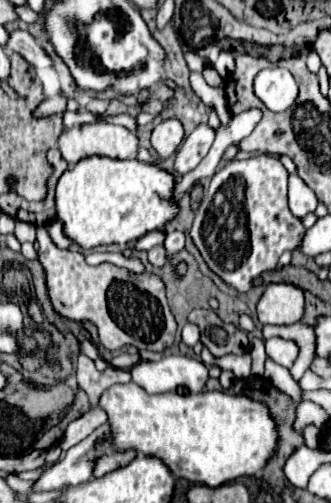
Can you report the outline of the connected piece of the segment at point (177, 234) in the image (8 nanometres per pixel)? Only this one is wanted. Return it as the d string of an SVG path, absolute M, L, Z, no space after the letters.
M182 230L168 232L168 236L164 240L164 248L168 250L168 254L178 254L184 248L184 232Z

